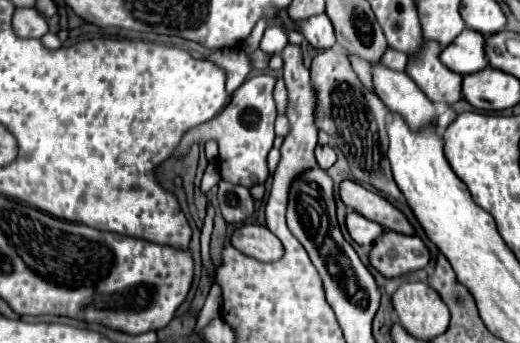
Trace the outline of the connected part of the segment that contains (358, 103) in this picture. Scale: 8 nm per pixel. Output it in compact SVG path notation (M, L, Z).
M324 49L312 59L312 85L316 89L314 123L318 129L326 131L346 155L352 175L360 183L368 183L394 199L400 197L400 189L392 179L390 163L386 157L388 109L380 97L362 85L358 75L352 71L348 57L336 49Z

